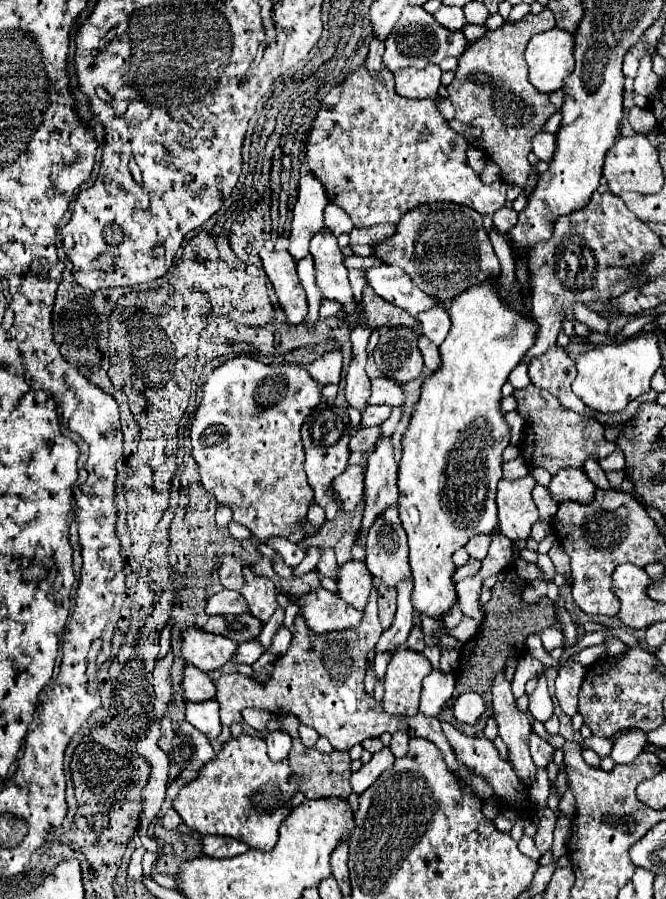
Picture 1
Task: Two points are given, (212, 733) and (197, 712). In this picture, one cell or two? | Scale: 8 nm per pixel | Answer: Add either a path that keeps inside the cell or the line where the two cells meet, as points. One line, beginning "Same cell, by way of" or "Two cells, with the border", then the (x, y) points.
Same cell, by way of (207, 724)

